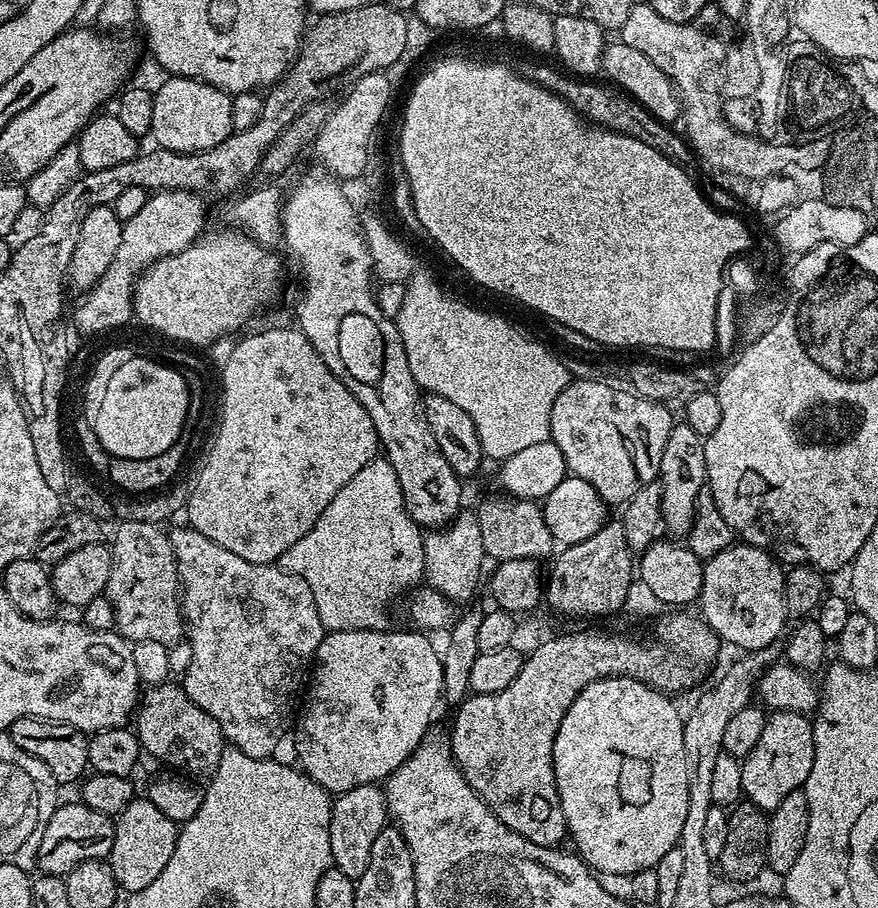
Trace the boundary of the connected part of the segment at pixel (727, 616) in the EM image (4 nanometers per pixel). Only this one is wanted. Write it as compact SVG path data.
M733 542L726 550L703 561L703 566L698 612L704 623L715 630L716 635L725 645L733 644L734 647L740 648L736 650L744 652L757 652L759 648L773 647L785 635L784 623L789 623L790 620L784 597L785 569L782 567L781 561L777 560L771 552L756 548L752 544Z

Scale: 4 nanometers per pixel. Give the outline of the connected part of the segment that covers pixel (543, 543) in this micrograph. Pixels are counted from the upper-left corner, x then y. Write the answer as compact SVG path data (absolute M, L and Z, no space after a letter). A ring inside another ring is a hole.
M500 494L493 500L488 500L480 508L480 513L475 514L474 521L480 525L482 530L482 546L484 547L485 557L493 561L501 560L535 560L543 561L543 556L551 557L553 555L554 541L550 530L546 527L546 518L544 517L543 507L535 500L518 500L514 496Z

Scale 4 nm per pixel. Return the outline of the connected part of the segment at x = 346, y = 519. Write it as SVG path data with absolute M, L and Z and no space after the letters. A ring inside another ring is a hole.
M386 458L370 461L338 494L334 502L322 510L322 518L282 558L282 566L287 572L298 574L310 586L314 594L314 606L318 606L318 618L328 632L346 630L374 630L383 632L389 627L388 607L392 600L405 595L425 579L423 564L423 542L425 533L420 525L410 518L402 498L402 486L398 486L398 474Z

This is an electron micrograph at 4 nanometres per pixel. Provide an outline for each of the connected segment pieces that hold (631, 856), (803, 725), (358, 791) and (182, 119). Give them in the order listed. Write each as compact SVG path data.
M611 676L602 678L598 682L590 682L578 698L566 710L566 718L562 718L562 726L558 726L558 734L554 738L554 778L560 795L560 805L564 811L564 817L568 823L567 835L576 843L575 851L581 860L597 874L608 876L621 876L627 878L633 876L638 870L655 868L658 862L662 862L664 855L677 847L682 834L682 822L686 822L686 806L688 805L688 783L686 782L686 746L682 746L682 734L684 733L684 716L676 709L676 704L671 695L659 692L648 684L638 682L629 676Z
M773 711L765 719L754 750L743 757L740 766L742 790L747 803L756 804L764 812L772 813L786 794L803 789L806 778L810 778L810 766L814 766L812 720L803 712Z
M380 784L354 786L354 790L339 793L332 802L330 818L330 850L332 863L352 880L358 881L366 874L366 865L370 863L370 849L378 834L389 823L388 803Z
M169 75L167 79L168 81L154 92L154 122L150 136L151 139L156 139L155 143L159 147L175 152L201 152L218 146L218 142L222 142L233 132L232 96L229 93L215 88L213 84L191 80L185 76Z

